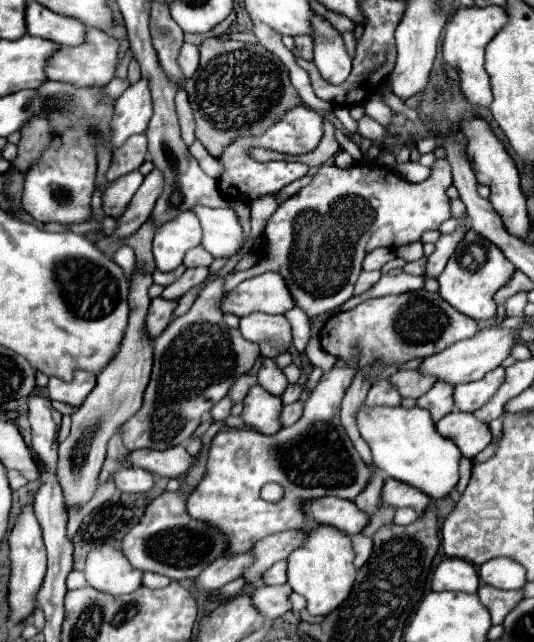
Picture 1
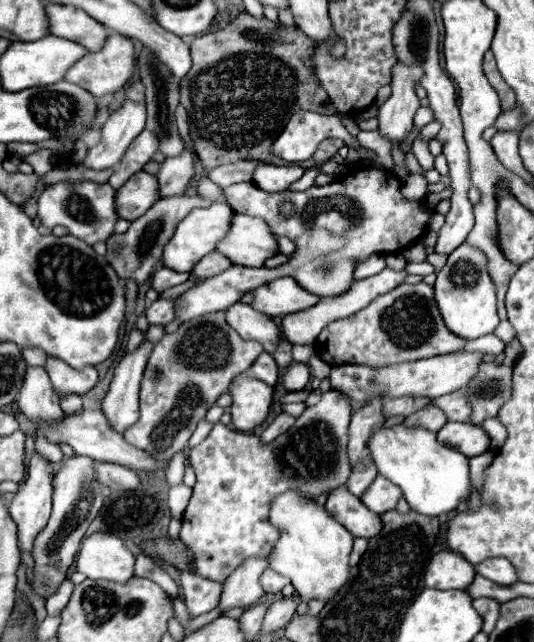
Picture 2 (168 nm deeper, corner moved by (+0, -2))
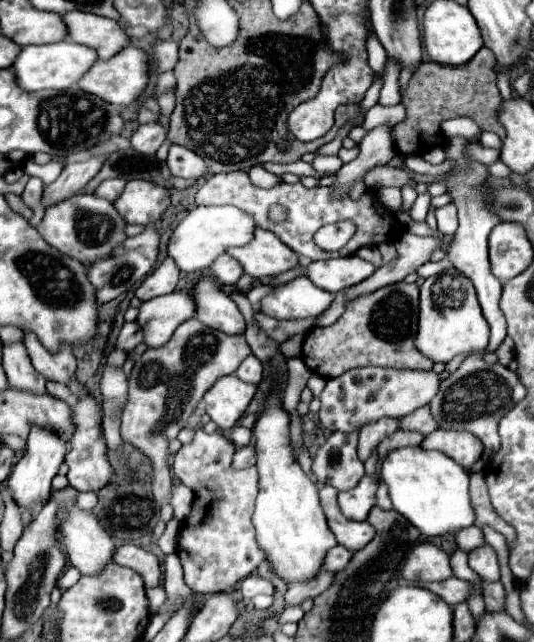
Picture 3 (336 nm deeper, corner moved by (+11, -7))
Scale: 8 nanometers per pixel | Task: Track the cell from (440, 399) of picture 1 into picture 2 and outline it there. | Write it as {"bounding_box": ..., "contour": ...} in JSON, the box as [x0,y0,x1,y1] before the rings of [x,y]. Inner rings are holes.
{"bounding_box":[406,405,448,431],"contour":[[[426,405],[424,409],[420,409],[420,411],[416,411],[414,415],[410,415],[410,417],[406,417],[406,425],[422,425],[424,429],[430,429],[430,431],[438,431],[438,429],[442,429],[444,427],[444,423],[448,421],[448,417],[444,415],[444,411],[442,409],[438,409],[436,405]]]}

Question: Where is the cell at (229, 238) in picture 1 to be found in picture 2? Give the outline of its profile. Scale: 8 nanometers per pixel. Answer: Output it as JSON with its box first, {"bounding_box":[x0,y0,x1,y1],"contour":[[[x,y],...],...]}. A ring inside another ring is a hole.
{"bounding_box":[216,213,278,267],"contour":[[[236,213],[226,235],[216,243],[216,251],[226,255],[234,265],[260,267],[268,257],[278,253],[276,237],[258,217]]]}

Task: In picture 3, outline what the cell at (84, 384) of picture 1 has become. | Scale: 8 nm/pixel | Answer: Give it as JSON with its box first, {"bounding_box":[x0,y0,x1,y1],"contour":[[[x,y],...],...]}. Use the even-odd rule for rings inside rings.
{"bounding_box":[23,332,75,382],"contour":[[[25,332],[23,336],[25,348],[29,352],[29,358],[39,374],[43,374],[47,380],[55,382],[69,382],[75,376],[75,356],[71,352],[69,344],[61,344],[55,354],[51,354],[35,334]]]}

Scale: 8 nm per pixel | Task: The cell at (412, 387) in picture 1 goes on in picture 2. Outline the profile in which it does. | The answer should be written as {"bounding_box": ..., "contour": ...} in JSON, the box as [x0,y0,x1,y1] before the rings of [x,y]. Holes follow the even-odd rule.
{"bounding_box":[384,397,430,417],"contour":[[[384,397],[384,415],[392,417],[392,415],[412,415],[416,409],[422,409],[424,405],[428,405],[430,399],[428,397]]]}

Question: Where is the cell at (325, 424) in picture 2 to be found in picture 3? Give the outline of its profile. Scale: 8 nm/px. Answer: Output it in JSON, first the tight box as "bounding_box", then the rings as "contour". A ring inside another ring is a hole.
{"bounding_box":[173,426,267,594],"contour":[[[195,426],[195,436],[191,444],[183,446],[175,458],[173,458],[173,472],[175,476],[195,492],[195,502],[193,502],[193,512],[191,516],[183,522],[181,526],[181,536],[179,536],[179,548],[177,554],[181,558],[181,566],[185,572],[185,584],[197,592],[197,594],[221,594],[231,590],[239,580],[247,578],[259,562],[263,562],[267,556],[259,548],[255,540],[255,526],[251,524],[251,514],[253,514],[253,504],[257,498],[257,468],[245,468],[245,470],[233,470],[231,468],[231,458],[235,454],[235,446],[219,432],[207,434],[203,432],[201,426]]]}

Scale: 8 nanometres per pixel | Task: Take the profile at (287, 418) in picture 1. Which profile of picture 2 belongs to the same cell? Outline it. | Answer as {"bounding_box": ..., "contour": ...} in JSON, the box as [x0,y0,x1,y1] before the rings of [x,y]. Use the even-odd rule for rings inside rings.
{"bounding_box":[260,413,296,443],"contour":[[[280,413],[280,415],[278,415],[278,417],[264,429],[264,433],[260,435],[260,439],[264,439],[264,443],[276,439],[280,433],[286,433],[294,421],[296,421],[296,419],[294,419],[292,415],[288,415],[288,413]]]}

